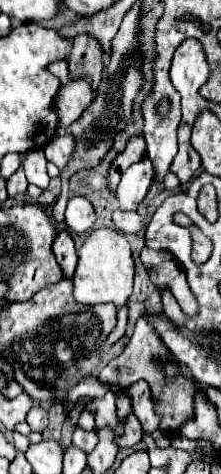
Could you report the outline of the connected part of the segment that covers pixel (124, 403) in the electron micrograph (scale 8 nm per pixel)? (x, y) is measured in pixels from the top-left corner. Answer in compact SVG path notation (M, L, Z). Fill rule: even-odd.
M118 390L116 406L118 406L118 414L120 414L120 426L118 426L118 434L120 434L120 432L122 432L122 418L124 418L128 412L132 412L132 408L130 408L130 398L124 396L122 390Z

